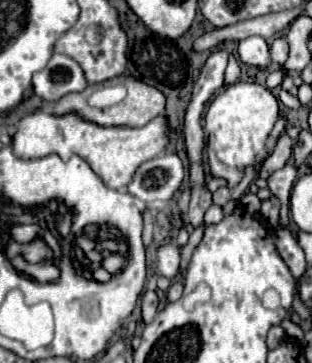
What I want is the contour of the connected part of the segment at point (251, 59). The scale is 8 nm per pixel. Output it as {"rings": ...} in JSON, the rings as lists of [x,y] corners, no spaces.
{"rings":[[[251,36],[251,38],[241,40],[239,48],[237,48],[237,54],[239,54],[241,62],[245,62],[249,66],[255,66],[255,68],[261,68],[261,70],[267,70],[269,64],[271,64],[269,46],[259,36]]]}

